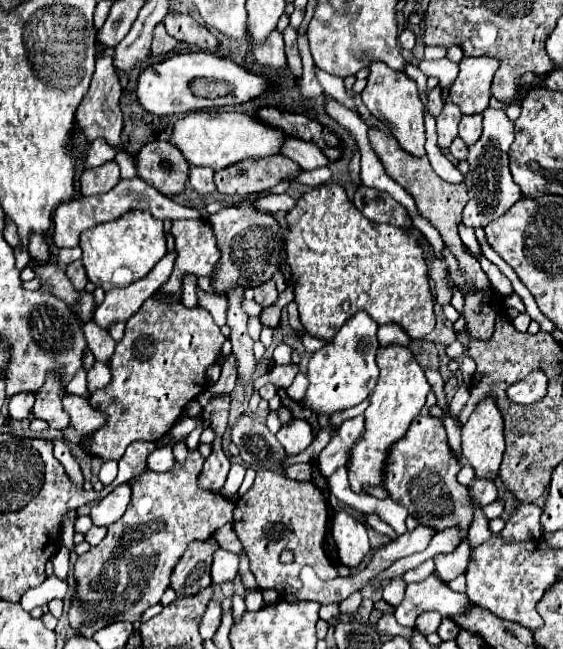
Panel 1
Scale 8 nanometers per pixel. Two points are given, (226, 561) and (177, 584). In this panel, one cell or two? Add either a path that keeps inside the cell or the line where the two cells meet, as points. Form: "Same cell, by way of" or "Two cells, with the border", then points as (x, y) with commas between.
Two cells, with the border (212, 585), (212, 578), (210, 573), (210, 569), (212, 566), (212, 557), (215, 553), (215, 550), (217, 548), (220, 548)

